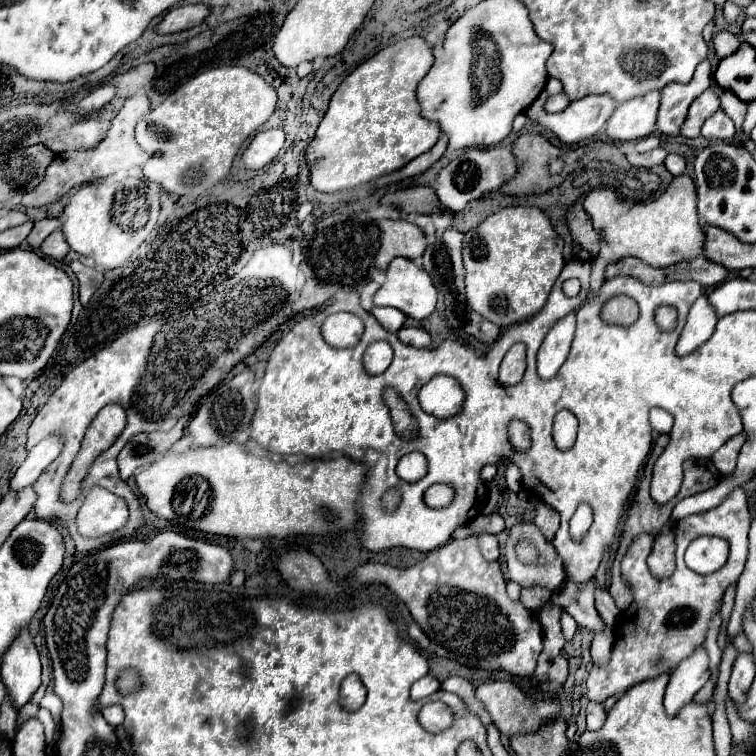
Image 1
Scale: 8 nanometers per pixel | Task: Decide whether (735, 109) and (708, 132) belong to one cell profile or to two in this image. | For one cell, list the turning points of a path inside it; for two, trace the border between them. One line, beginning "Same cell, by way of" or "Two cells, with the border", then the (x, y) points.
Two cells, with the border (720, 109), (723, 110), (723, 112), (725, 112), (725, 114), (727, 114), (727, 116), (731, 118), (731, 120), (733, 120), (737, 136)

